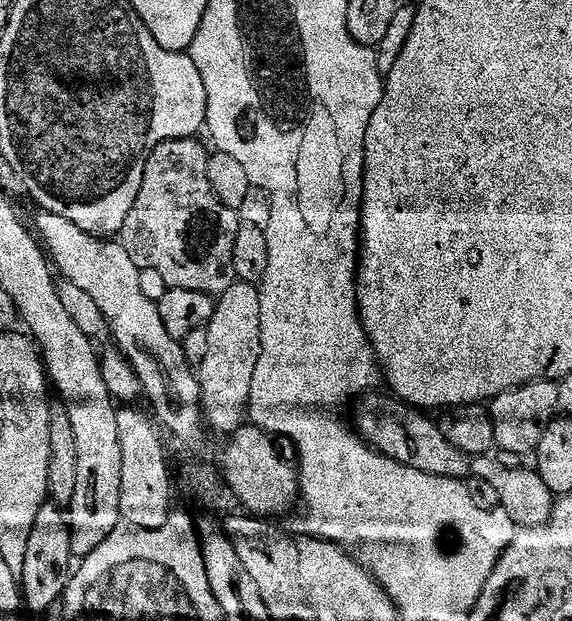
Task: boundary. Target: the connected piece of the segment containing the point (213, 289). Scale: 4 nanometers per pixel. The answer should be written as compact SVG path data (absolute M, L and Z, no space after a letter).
M196 138L167 140L149 154L138 202L134 202L134 210L130 210L126 226L122 226L118 243L140 268L156 270L169 288L198 290L216 298L220 293L230 290L232 284L237 283L234 270L234 242L241 221L238 212L223 205L211 189L207 177L210 152L207 147L204 149L200 142Z

